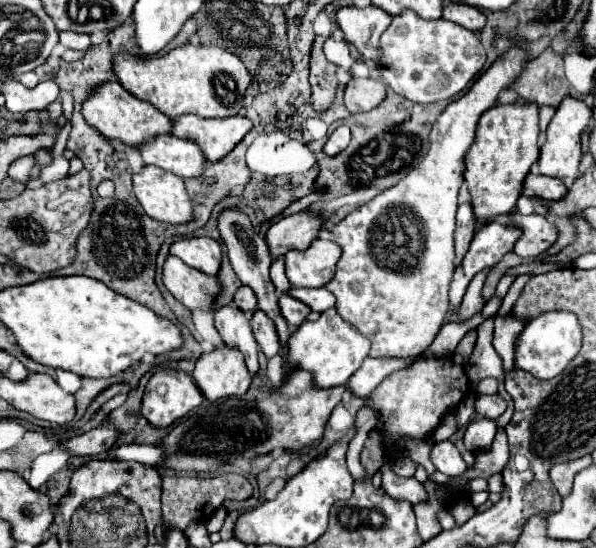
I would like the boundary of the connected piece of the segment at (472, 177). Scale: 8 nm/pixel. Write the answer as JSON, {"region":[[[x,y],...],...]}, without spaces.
{"region":[[[509,104],[489,108],[479,124],[471,150],[465,156],[465,184],[471,194],[475,220],[491,222],[495,216],[509,214],[523,190],[523,180],[539,158],[537,124],[539,108],[535,104]]]}

